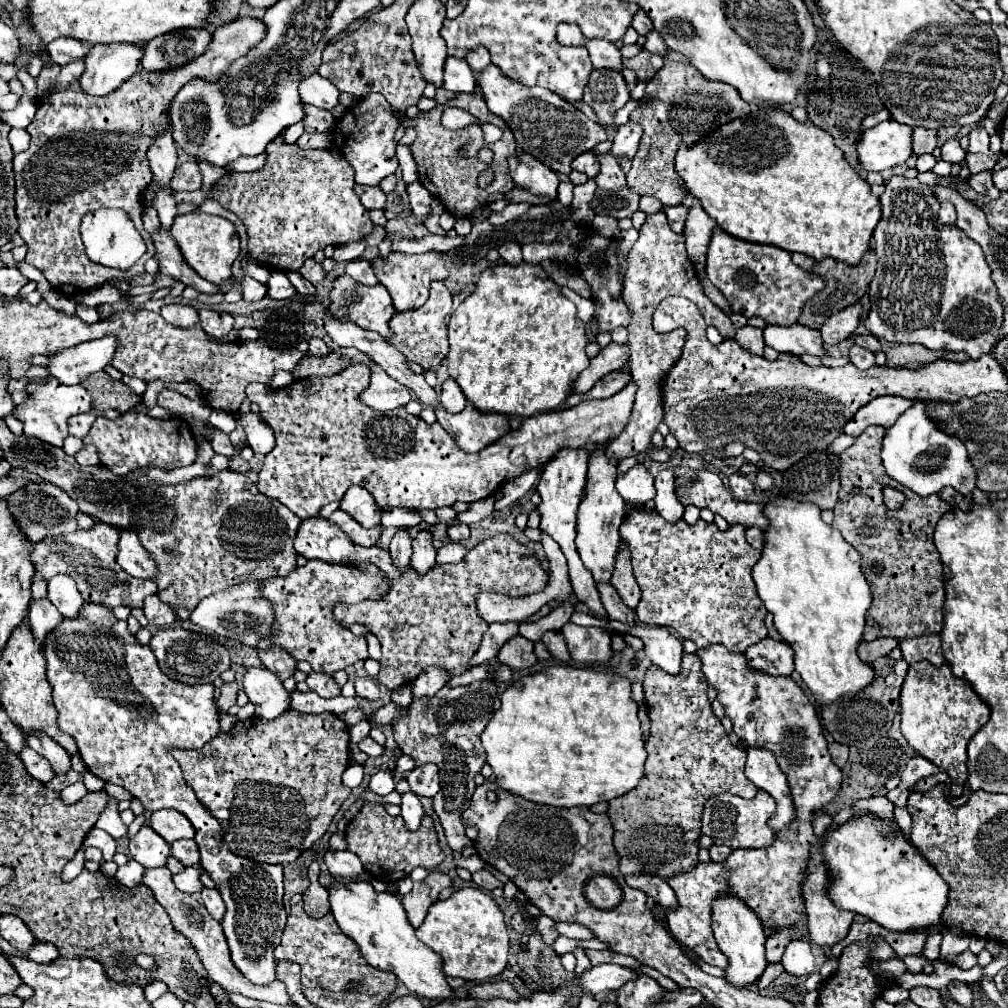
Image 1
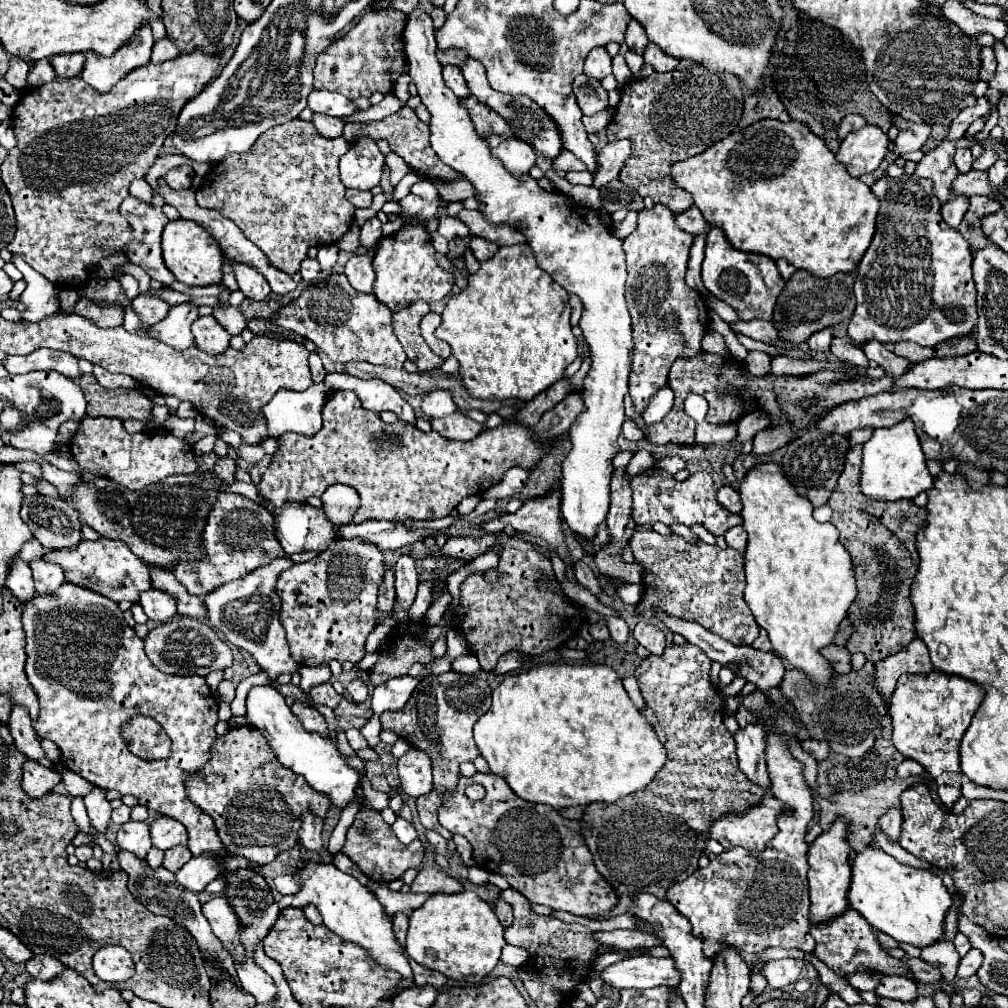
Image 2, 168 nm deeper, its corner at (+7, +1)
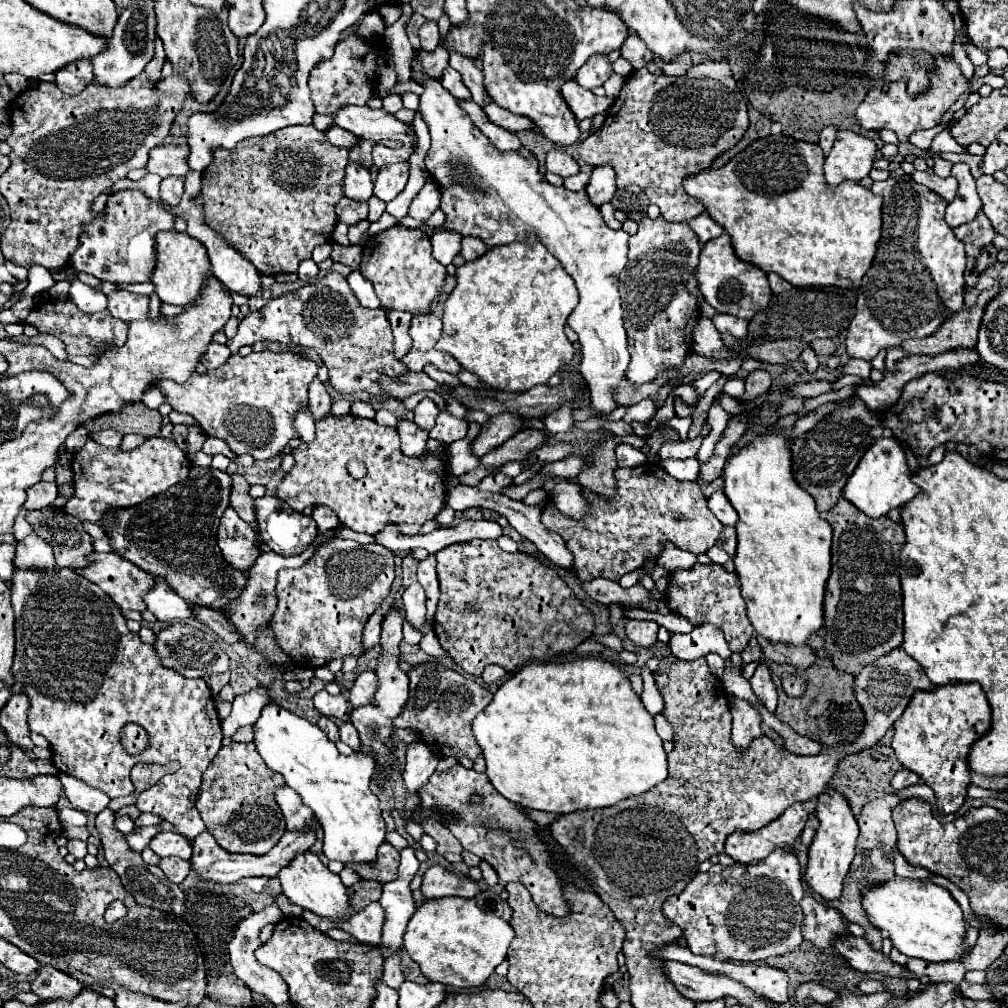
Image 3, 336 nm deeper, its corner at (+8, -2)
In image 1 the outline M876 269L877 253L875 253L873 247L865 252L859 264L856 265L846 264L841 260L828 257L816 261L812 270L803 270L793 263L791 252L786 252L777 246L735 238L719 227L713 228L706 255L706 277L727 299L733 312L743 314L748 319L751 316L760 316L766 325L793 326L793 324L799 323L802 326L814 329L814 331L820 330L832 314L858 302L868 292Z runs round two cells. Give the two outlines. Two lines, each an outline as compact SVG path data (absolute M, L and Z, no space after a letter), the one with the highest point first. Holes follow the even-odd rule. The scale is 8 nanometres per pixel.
M719 227L713 228L711 233L706 255L706 277L727 299L733 312L743 314L748 319L751 316L760 316L766 325L777 326L798 324L798 317L802 315L802 308L805 307L806 301L821 292L826 283L822 276L813 273L812 270L803 270L793 263L791 252L786 252L777 246L735 238Z
M873 247L867 250L859 264L851 265L842 262L841 260L833 258L823 258L823 260L816 261L812 266L812 272L822 276L825 283L825 288L822 288L816 296L813 296L811 300L806 301L805 307L802 308L802 315L798 317L798 323L802 326L820 330L821 326L828 320L829 316L847 308L851 304L856 303L859 299L868 292L870 282L875 276L877 269L877 253L875 253Z

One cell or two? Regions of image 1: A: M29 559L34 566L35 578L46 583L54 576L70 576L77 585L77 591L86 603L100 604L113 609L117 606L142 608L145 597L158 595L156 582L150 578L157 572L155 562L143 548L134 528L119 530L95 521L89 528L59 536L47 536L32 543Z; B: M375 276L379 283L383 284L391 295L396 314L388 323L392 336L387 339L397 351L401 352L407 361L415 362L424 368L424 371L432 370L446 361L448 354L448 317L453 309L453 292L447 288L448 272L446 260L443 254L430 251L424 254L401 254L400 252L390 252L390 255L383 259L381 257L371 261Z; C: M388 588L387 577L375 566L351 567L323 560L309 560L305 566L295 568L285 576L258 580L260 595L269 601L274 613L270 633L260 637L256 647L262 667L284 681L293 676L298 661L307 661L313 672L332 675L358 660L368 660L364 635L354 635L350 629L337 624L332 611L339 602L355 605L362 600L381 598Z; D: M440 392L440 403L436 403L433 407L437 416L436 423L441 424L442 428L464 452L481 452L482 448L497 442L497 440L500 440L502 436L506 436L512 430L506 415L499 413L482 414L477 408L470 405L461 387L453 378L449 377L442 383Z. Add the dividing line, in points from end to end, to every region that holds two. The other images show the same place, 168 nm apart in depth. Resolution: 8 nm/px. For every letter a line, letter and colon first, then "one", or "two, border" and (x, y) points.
A: two, border (119, 530), (116, 542), (116, 561), (131, 575), (149, 579)
B: two, border (446, 281), (435, 280), (431, 284), (429, 295), (423, 305), (414, 309), (396, 312)
C: two, border (258, 651), (273, 646), (281, 647), (298, 660)
D: two, border (440, 402), (448, 411), (453, 413), (459, 412), (469, 404)

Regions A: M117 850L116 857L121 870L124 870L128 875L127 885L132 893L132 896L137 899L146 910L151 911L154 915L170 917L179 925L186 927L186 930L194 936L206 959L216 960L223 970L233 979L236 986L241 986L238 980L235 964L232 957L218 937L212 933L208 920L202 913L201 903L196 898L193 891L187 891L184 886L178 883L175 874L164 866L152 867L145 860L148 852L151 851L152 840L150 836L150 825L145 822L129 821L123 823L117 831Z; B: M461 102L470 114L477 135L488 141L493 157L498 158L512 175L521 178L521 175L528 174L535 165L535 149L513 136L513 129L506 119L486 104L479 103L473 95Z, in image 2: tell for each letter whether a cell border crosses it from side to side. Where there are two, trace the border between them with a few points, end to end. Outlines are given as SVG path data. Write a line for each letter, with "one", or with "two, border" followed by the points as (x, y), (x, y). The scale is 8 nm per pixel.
A: two, border (117, 848), (128, 850), (144, 859)
B: two, border (512, 136), (503, 137), (497, 133), (490, 132), (485, 138)

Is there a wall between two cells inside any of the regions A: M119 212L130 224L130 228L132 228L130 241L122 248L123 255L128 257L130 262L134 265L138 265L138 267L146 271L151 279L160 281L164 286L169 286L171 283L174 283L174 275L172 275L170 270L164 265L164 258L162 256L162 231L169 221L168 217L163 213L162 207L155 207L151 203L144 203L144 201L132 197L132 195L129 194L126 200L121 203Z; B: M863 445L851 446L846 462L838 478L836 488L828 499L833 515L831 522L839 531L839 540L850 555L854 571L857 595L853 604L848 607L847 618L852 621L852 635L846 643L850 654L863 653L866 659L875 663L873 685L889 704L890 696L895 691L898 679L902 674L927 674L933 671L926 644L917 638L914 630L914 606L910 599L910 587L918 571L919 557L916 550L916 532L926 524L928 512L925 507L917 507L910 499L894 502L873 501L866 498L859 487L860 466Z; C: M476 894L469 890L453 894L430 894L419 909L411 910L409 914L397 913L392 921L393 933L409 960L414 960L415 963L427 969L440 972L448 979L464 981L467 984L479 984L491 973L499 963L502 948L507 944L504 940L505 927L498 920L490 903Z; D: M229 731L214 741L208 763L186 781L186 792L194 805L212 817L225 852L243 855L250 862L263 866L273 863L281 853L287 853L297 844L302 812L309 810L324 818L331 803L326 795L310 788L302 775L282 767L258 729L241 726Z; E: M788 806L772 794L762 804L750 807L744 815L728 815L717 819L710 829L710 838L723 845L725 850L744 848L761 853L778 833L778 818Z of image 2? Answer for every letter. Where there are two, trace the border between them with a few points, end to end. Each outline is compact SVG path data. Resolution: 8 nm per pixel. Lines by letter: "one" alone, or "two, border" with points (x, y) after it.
A: one
B: two, border (917, 638), (912, 639), (875, 664)
C: two, border (409, 914), (404, 938), (404, 950)
D: one
E: one

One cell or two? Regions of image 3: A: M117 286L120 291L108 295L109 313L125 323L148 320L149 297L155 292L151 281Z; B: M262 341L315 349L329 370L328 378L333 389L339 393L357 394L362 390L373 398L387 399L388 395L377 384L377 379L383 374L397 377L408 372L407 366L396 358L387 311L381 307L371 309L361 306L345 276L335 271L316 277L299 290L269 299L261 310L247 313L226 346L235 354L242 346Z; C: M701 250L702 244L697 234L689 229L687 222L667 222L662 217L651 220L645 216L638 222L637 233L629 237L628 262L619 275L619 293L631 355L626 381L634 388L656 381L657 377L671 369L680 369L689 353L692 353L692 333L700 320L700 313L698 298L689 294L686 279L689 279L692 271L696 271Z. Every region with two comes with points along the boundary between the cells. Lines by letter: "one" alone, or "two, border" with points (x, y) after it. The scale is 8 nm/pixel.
A: two, border (120, 291), (126, 289), (149, 296)
B: one
C: one

